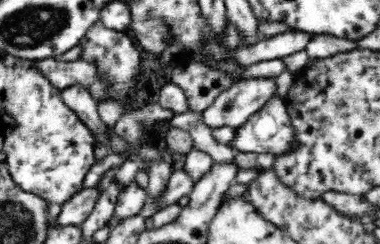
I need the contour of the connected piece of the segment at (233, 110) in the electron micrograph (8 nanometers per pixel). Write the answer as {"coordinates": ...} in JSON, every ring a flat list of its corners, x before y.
{"coordinates":[[248,79,238,81,230,89,223,91,216,101,200,113,202,123,210,127,228,126,236,129,249,115,256,113,274,93,273,79]]}

